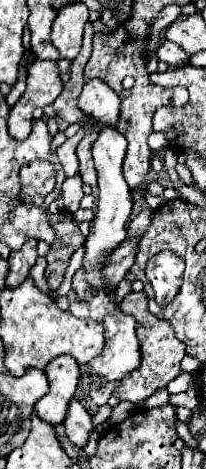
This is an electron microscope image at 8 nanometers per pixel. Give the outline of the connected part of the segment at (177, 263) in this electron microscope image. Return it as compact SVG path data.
M163 250L149 258L145 274L153 286L155 302L159 306L167 306L179 292L183 280L183 258L171 250Z

